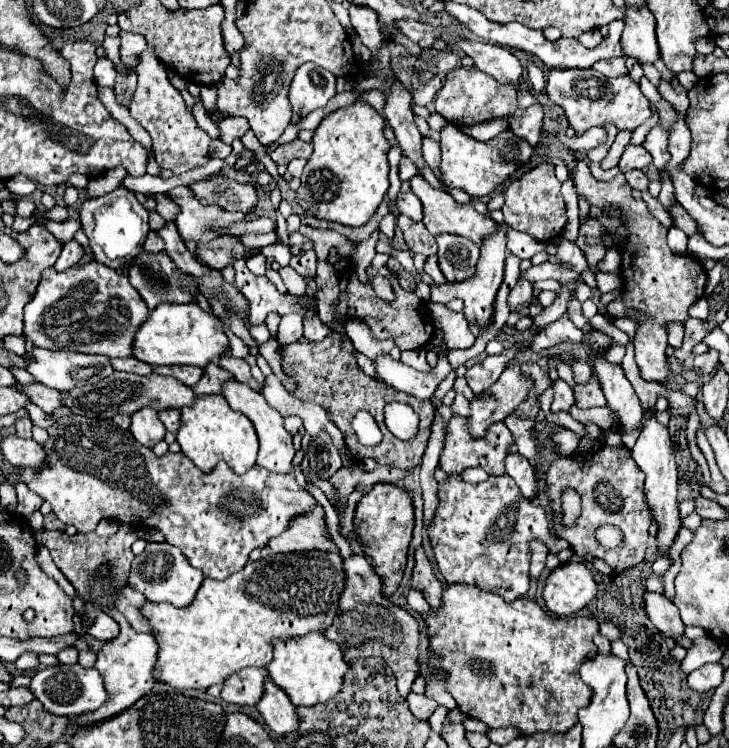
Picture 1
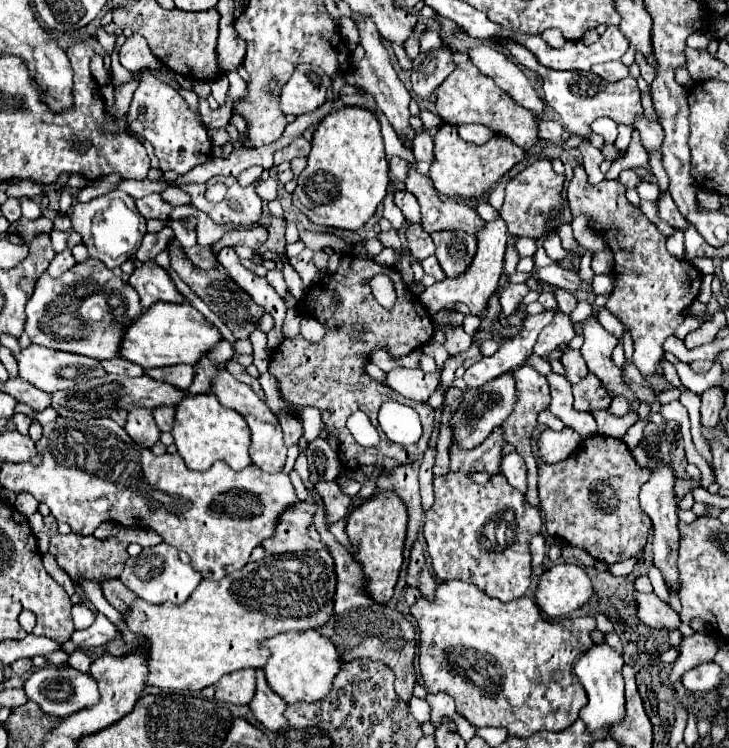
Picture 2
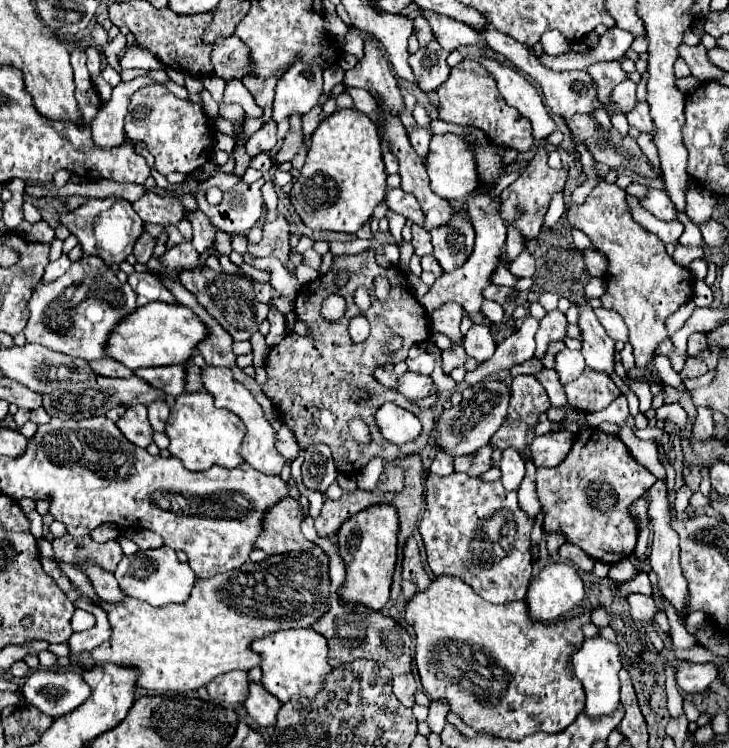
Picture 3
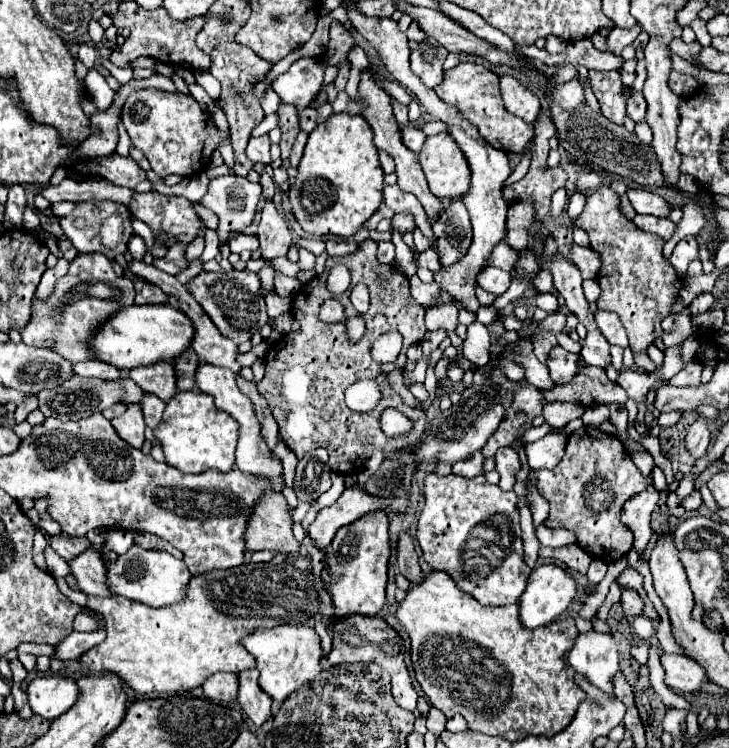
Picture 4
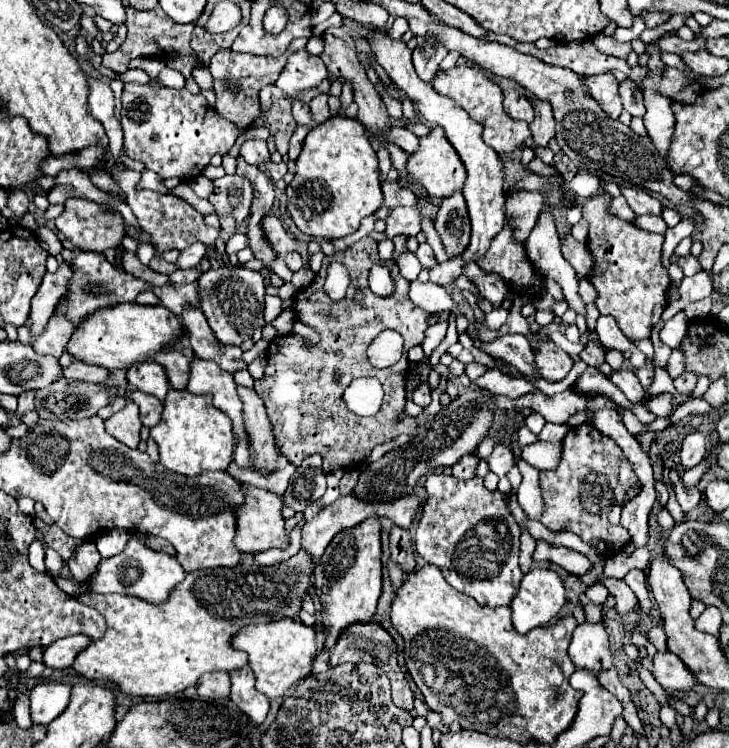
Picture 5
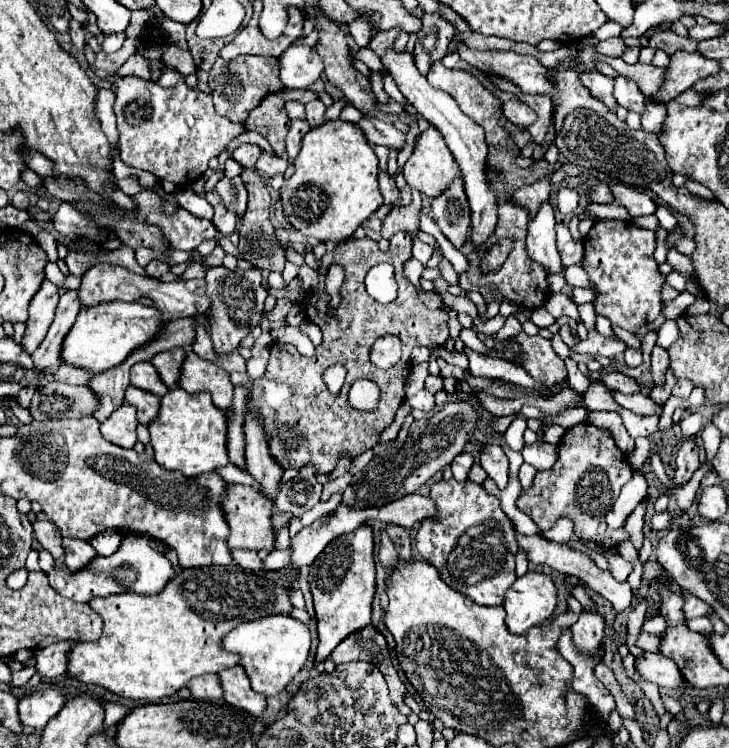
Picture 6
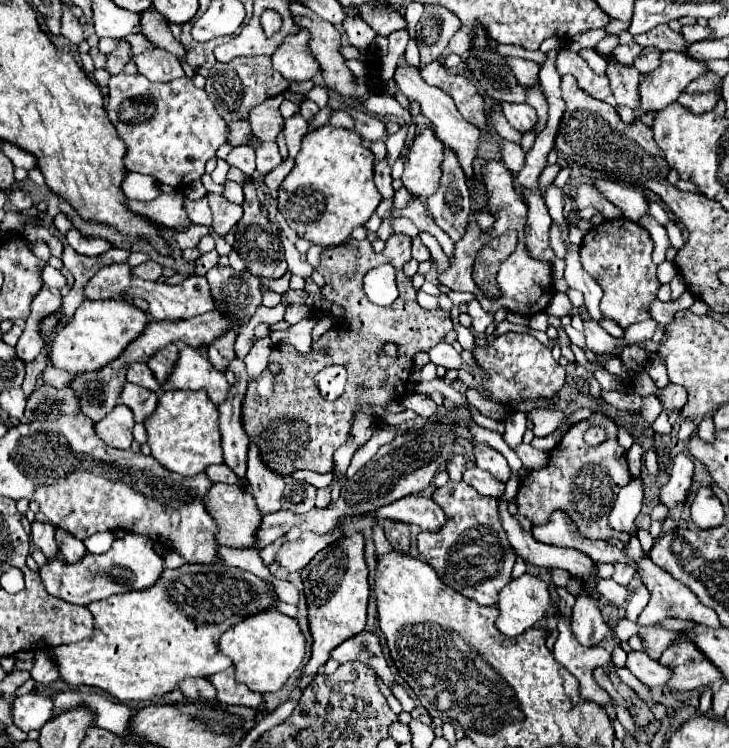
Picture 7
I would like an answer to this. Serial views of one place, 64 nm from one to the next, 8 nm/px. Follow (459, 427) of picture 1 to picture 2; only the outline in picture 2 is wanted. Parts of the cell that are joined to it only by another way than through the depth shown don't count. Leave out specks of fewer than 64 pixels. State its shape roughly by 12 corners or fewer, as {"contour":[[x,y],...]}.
{"contour":[[502,430],[474,450],[450,448],[452,472],[500,472]]}

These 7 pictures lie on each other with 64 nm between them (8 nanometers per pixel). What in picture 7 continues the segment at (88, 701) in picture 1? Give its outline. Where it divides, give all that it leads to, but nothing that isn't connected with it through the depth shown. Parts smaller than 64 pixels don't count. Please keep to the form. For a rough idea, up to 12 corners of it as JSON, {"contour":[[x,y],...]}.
{"contour":[[44,694],[16,696],[12,722],[22,732],[40,730],[52,716]]}

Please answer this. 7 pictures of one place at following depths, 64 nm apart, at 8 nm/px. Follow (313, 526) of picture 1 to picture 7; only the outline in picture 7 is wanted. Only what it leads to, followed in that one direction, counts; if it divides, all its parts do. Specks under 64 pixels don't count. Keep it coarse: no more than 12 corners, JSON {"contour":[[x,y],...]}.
{"contour":[[212,484],[218,544],[250,548],[262,514],[250,492]]}

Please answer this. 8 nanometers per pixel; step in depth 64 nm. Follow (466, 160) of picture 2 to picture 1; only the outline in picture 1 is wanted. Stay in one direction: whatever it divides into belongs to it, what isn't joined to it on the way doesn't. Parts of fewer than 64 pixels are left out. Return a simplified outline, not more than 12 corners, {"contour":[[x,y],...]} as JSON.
{"contour":[[510,130],[488,142],[440,132],[438,180],[492,194],[536,152]]}

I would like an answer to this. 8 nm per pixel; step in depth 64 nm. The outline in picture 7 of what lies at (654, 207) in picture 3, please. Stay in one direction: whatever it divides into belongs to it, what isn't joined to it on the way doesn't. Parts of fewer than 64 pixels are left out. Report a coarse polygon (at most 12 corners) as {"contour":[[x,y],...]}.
{"contour":[[594,180],[594,188],[638,222],[646,214],[644,194],[610,180]]}

